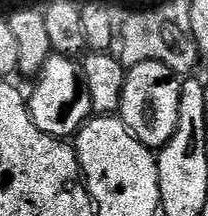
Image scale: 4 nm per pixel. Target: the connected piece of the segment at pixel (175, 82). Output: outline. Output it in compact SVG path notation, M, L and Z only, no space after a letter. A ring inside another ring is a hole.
M145 61L128 70L118 114L125 126L135 134L137 141L141 141L141 145L162 149L169 142L173 133L177 133L180 105L181 79L173 69L169 69L169 65Z

